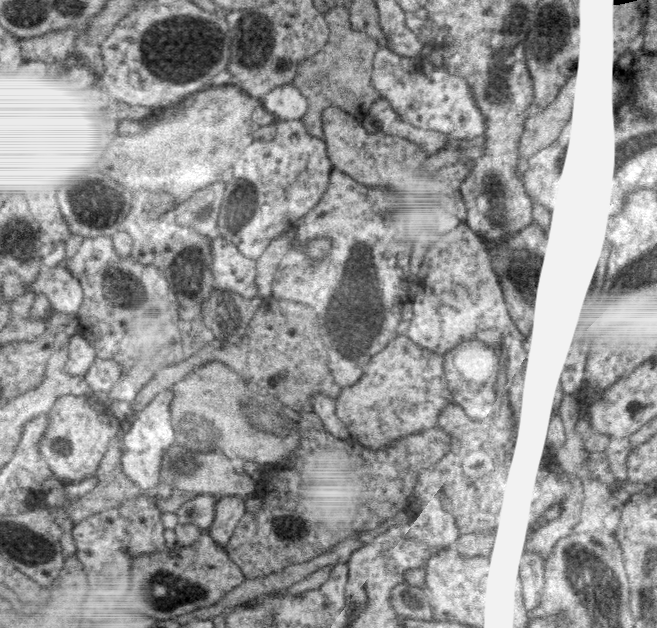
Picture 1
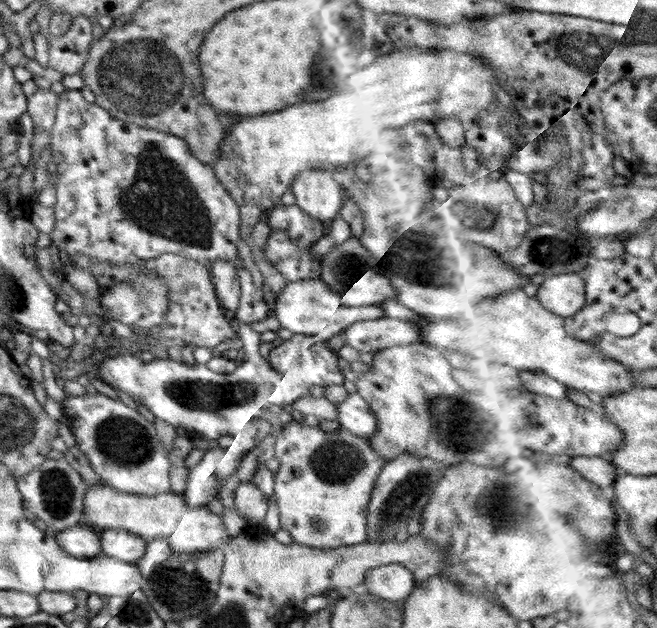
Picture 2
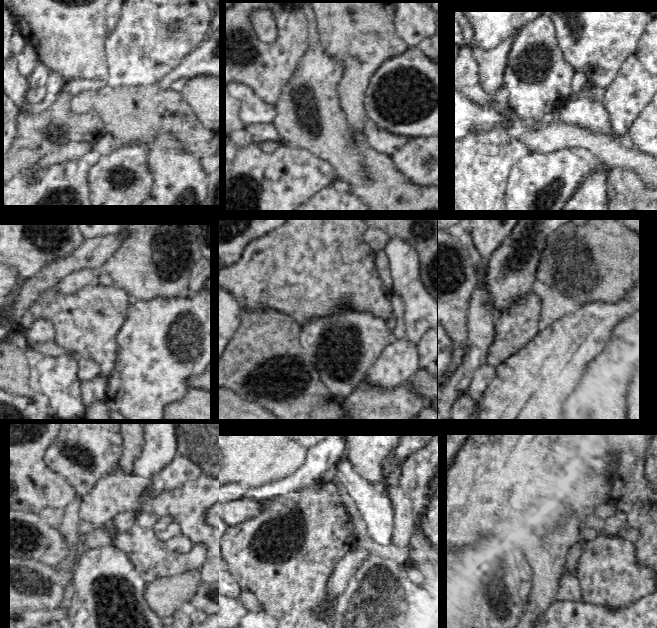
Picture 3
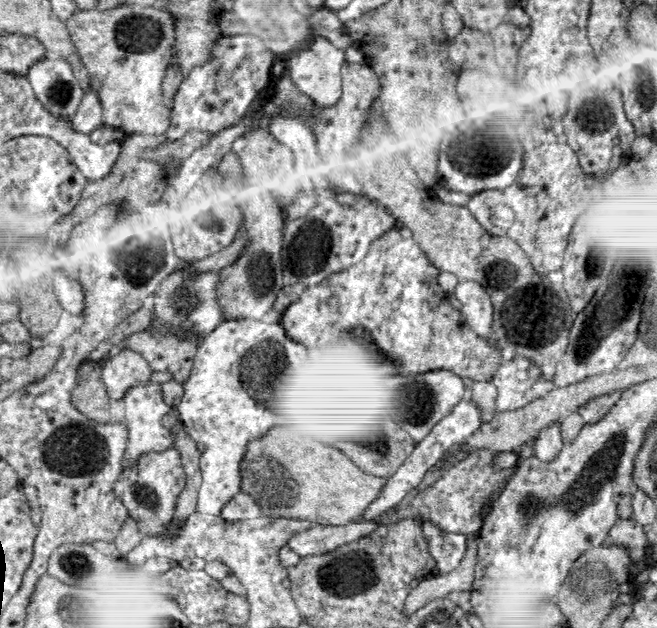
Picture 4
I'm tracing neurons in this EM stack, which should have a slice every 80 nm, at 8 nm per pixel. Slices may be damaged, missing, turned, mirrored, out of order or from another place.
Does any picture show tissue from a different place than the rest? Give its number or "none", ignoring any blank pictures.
2

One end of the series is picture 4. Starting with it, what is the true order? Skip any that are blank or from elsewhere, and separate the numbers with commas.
4, 3, 1

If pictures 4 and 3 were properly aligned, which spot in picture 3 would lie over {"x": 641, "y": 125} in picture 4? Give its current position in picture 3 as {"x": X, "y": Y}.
{"x": 575, "y": 78}

